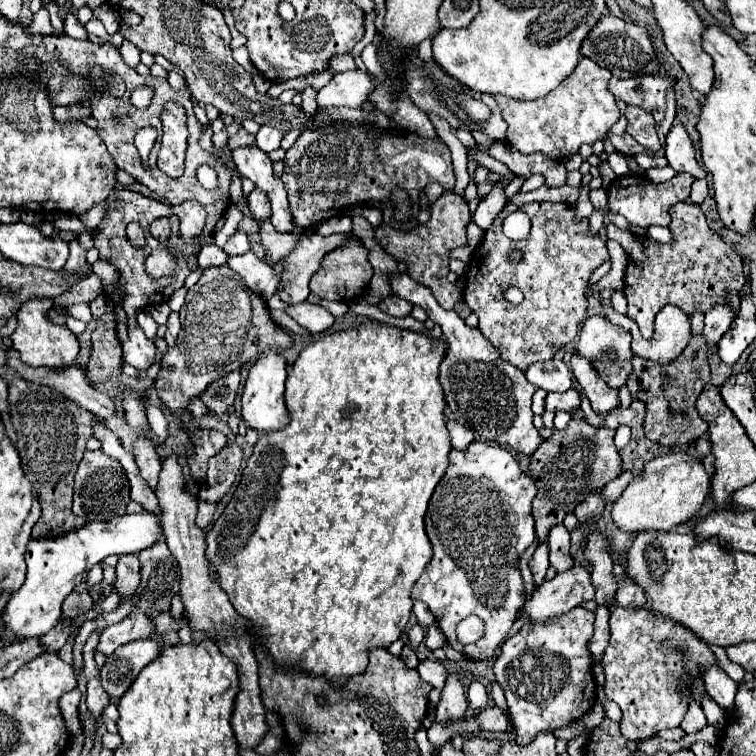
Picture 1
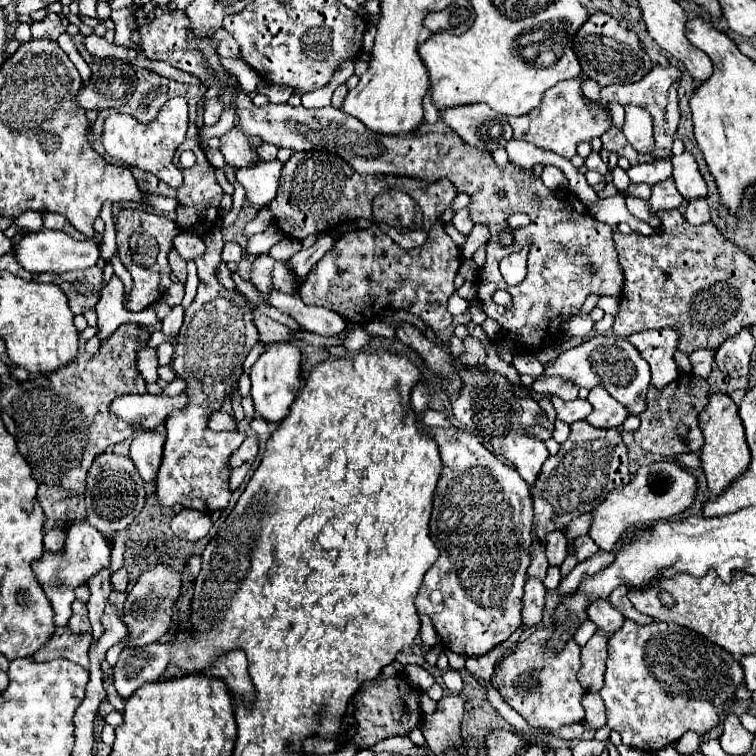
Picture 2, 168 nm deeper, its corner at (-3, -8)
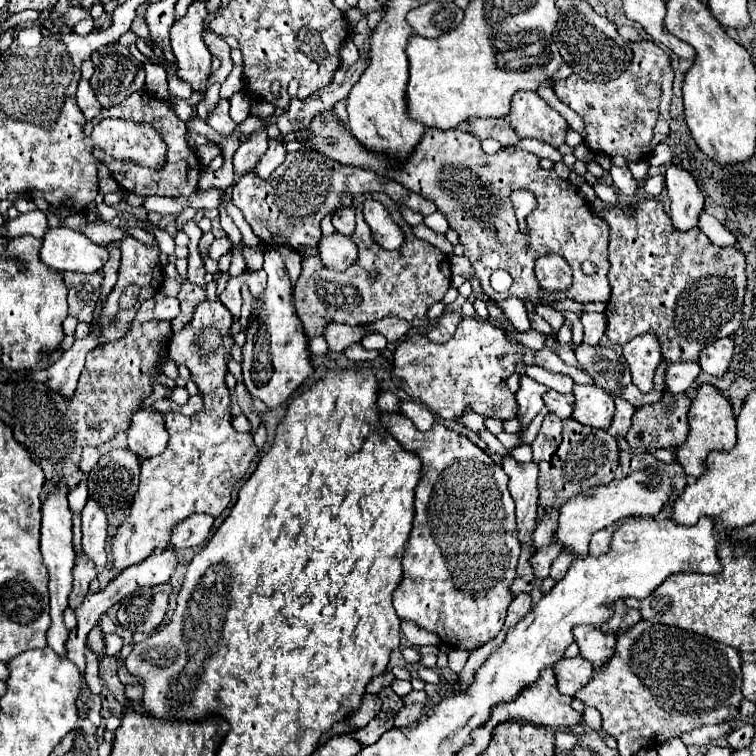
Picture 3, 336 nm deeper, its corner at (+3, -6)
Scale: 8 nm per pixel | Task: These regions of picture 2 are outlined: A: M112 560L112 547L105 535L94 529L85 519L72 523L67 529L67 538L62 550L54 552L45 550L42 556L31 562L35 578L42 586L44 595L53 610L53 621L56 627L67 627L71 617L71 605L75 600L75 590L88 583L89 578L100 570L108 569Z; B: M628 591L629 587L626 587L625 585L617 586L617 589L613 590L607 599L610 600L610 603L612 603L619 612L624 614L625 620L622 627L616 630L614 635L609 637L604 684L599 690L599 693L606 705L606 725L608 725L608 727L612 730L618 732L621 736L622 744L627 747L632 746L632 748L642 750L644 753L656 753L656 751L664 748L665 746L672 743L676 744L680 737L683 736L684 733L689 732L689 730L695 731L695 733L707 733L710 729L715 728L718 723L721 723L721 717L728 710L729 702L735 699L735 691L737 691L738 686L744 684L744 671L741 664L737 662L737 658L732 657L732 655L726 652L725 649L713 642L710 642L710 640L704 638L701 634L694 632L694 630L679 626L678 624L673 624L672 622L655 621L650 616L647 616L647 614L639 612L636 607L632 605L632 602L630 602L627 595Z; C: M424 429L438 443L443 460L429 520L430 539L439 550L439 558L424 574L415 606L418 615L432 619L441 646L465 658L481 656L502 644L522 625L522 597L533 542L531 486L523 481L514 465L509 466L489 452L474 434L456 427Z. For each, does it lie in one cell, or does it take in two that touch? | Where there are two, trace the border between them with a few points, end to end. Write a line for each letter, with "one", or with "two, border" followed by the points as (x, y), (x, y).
A: one
B: two, border (625, 619), (632, 619), (640, 624), (649, 623), (654, 620)
C: one

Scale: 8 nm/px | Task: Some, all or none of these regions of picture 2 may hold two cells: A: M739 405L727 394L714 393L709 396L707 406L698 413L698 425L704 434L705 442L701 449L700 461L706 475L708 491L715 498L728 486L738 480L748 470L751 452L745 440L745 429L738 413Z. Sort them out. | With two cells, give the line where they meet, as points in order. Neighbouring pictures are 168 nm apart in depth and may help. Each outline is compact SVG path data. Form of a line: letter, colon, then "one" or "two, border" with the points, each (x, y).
A: one

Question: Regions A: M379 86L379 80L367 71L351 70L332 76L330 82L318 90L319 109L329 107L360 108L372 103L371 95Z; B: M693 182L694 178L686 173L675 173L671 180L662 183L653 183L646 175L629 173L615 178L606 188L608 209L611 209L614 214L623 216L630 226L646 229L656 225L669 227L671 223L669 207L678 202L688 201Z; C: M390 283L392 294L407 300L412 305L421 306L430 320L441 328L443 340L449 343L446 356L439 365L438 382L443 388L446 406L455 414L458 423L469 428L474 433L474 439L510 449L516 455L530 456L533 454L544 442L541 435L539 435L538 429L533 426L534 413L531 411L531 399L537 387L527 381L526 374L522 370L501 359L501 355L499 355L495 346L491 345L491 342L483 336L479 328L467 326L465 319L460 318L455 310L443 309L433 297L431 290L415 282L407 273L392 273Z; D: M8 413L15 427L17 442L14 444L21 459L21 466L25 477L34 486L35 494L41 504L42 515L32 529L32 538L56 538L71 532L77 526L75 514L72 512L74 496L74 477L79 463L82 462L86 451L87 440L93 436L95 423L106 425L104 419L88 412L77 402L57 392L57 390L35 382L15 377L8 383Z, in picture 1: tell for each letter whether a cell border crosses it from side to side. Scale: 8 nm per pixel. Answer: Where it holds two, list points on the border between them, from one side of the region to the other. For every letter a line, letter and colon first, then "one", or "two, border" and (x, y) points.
A: one
B: one
C: one
D: one

